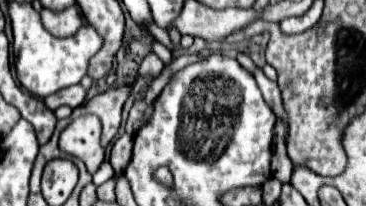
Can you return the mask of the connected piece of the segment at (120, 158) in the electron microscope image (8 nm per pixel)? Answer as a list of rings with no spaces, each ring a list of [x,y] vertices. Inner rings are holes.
[[[122,134],[114,146],[112,146],[112,152],[110,152],[110,164],[116,172],[122,172],[128,162],[130,162],[130,156],[132,156],[132,136],[130,134]]]

